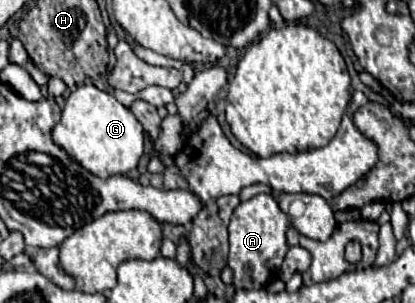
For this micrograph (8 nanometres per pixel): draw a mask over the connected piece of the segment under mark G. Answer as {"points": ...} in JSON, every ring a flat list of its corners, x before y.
{"points":[[82,85,72,91,62,109,60,123,52,131,52,139,84,169,102,179,136,169,144,153,144,131,134,113,116,97,94,85]]}

